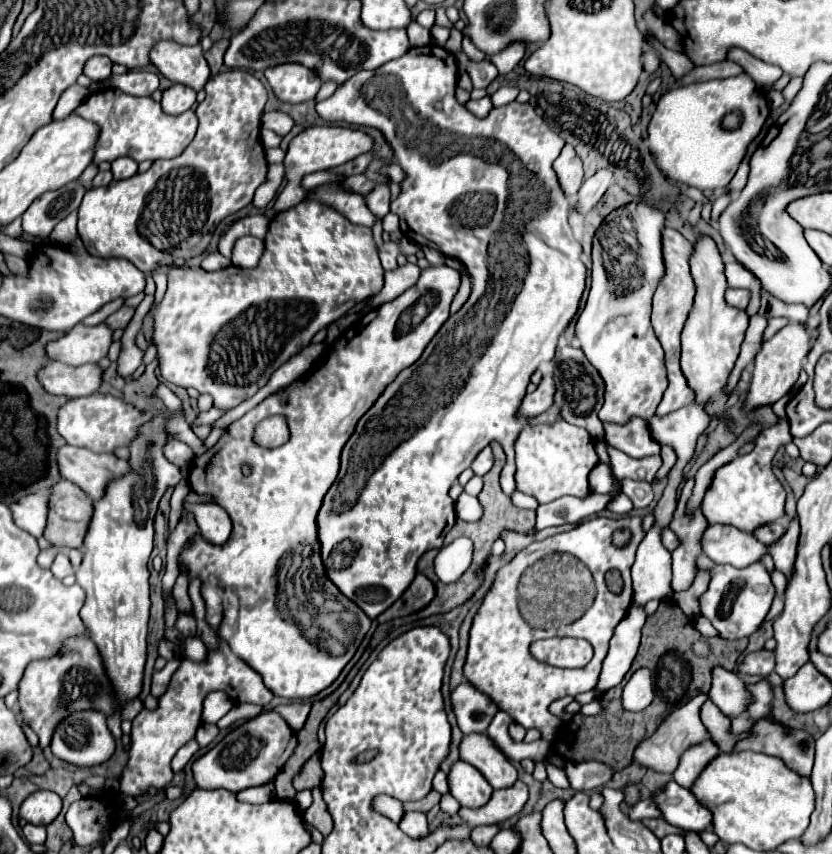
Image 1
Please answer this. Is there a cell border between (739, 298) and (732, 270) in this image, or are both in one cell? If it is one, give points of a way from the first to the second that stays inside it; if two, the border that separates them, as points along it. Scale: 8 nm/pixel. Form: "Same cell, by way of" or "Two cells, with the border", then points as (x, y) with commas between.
Two cells, with the border (728, 288), (743, 288), (752, 292), (751, 305), (749, 305), (745, 310)

